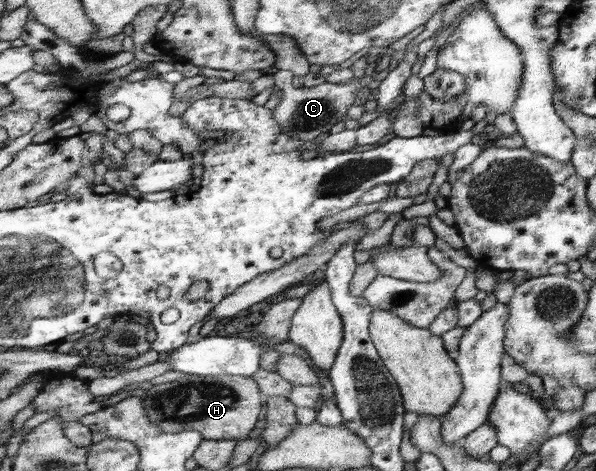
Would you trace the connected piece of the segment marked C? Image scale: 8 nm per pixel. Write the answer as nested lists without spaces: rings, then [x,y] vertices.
[[[278,70],[273,72],[275,85],[280,87],[282,91],[282,100],[276,106],[276,110],[272,115],[274,121],[282,126],[282,133],[286,133],[288,137],[300,139],[300,141],[310,142],[317,137],[323,137],[324,133],[328,133],[330,128],[337,122],[344,121],[347,111],[352,107],[355,98],[355,91],[368,86],[375,76],[361,75],[360,78],[352,76],[344,83],[324,82],[322,84],[305,87],[292,80],[288,70]]]

